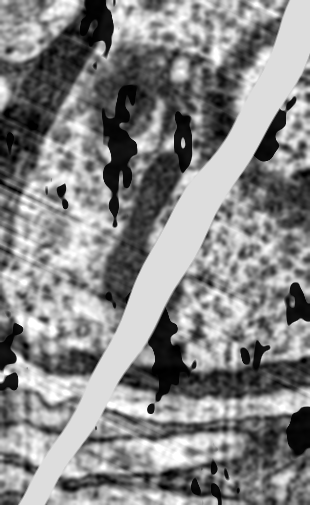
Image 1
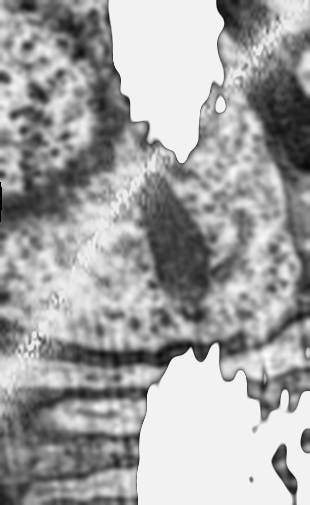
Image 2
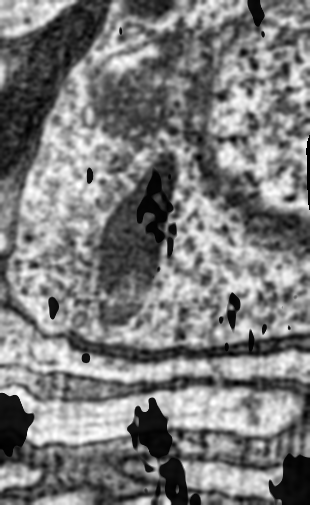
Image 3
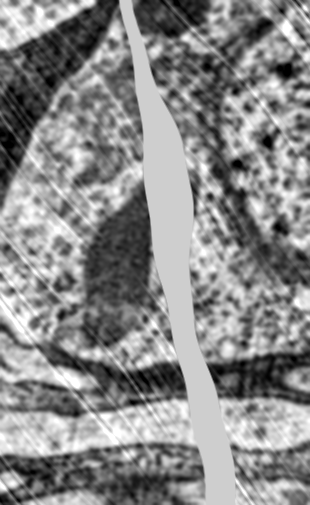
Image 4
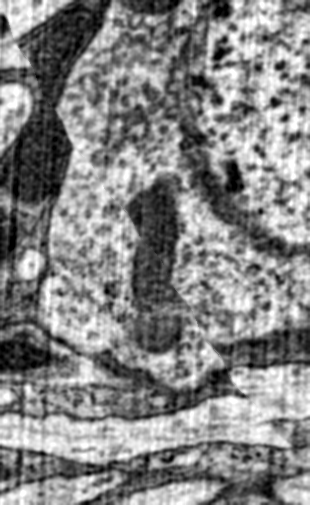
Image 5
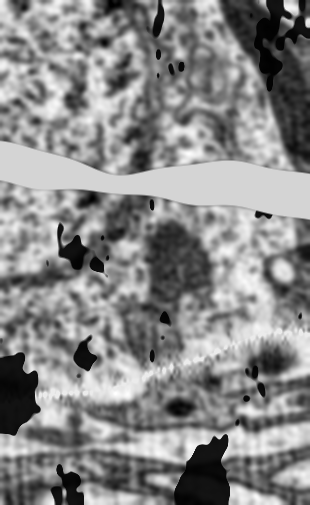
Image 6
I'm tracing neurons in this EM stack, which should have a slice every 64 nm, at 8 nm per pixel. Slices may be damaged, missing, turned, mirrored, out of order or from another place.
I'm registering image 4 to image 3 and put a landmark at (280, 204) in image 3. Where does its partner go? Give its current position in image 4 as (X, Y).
(292, 216)

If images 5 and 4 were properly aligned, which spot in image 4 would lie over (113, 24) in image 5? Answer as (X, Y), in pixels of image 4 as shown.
(111, 47)

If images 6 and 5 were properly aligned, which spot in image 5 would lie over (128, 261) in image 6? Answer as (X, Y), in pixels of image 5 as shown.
(198, 239)

